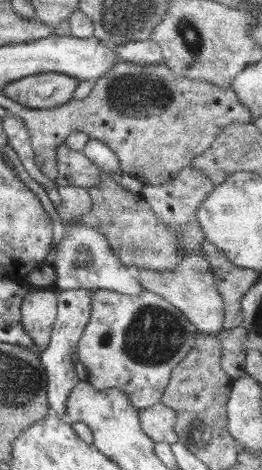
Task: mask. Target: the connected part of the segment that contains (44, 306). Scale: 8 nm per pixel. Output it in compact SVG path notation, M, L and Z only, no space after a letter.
M33 288L21 304L22 326L37 350L43 351L50 342L57 315L57 300L56 291Z

